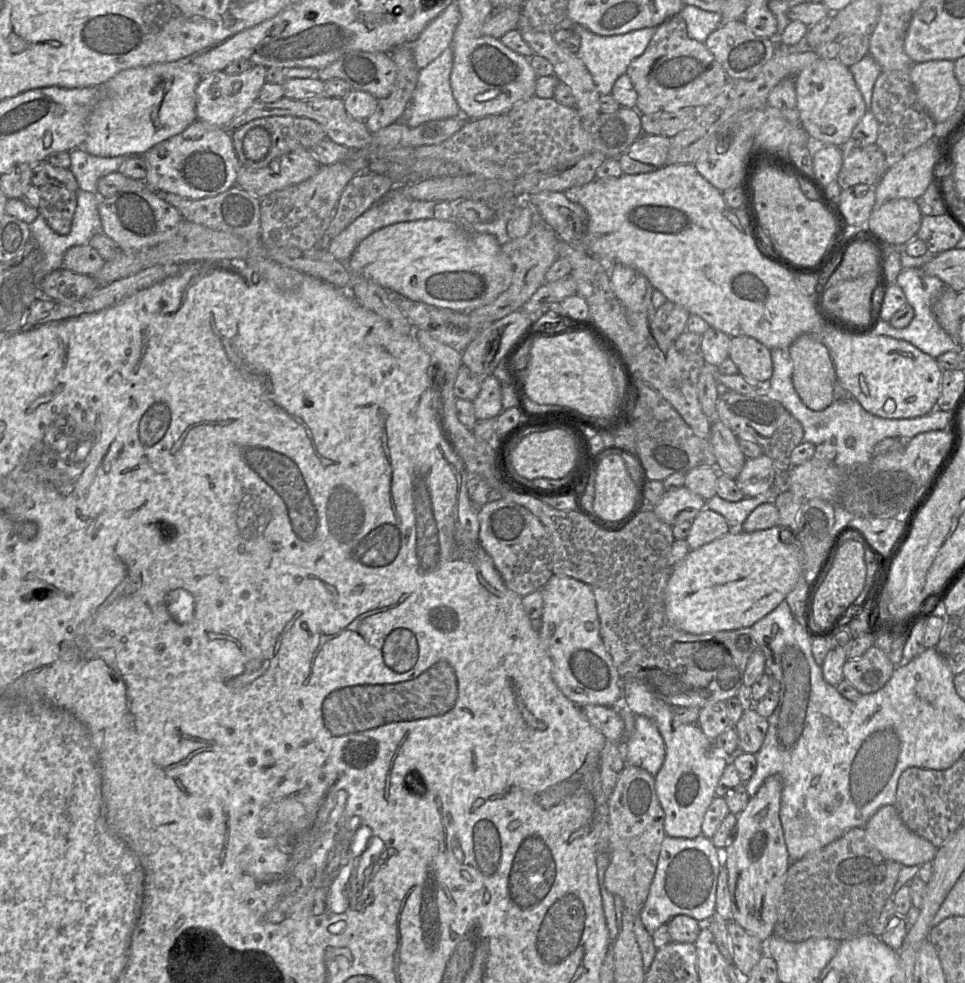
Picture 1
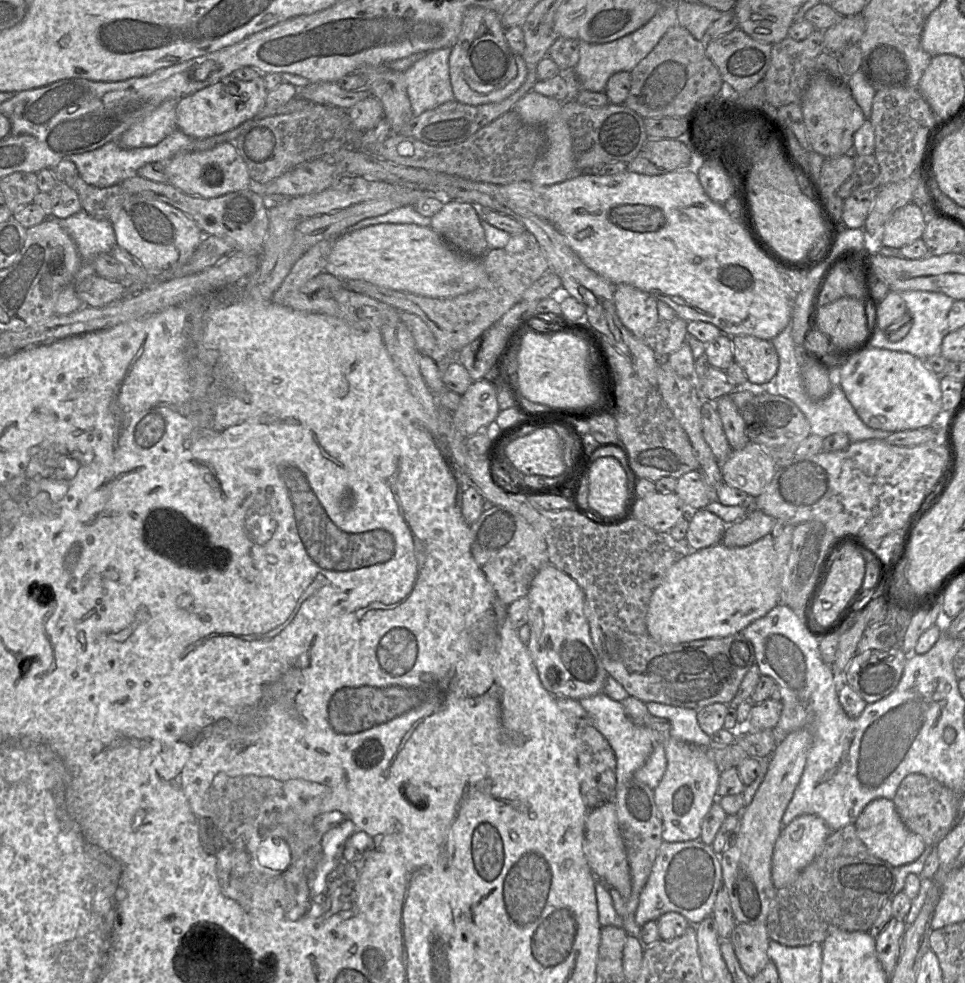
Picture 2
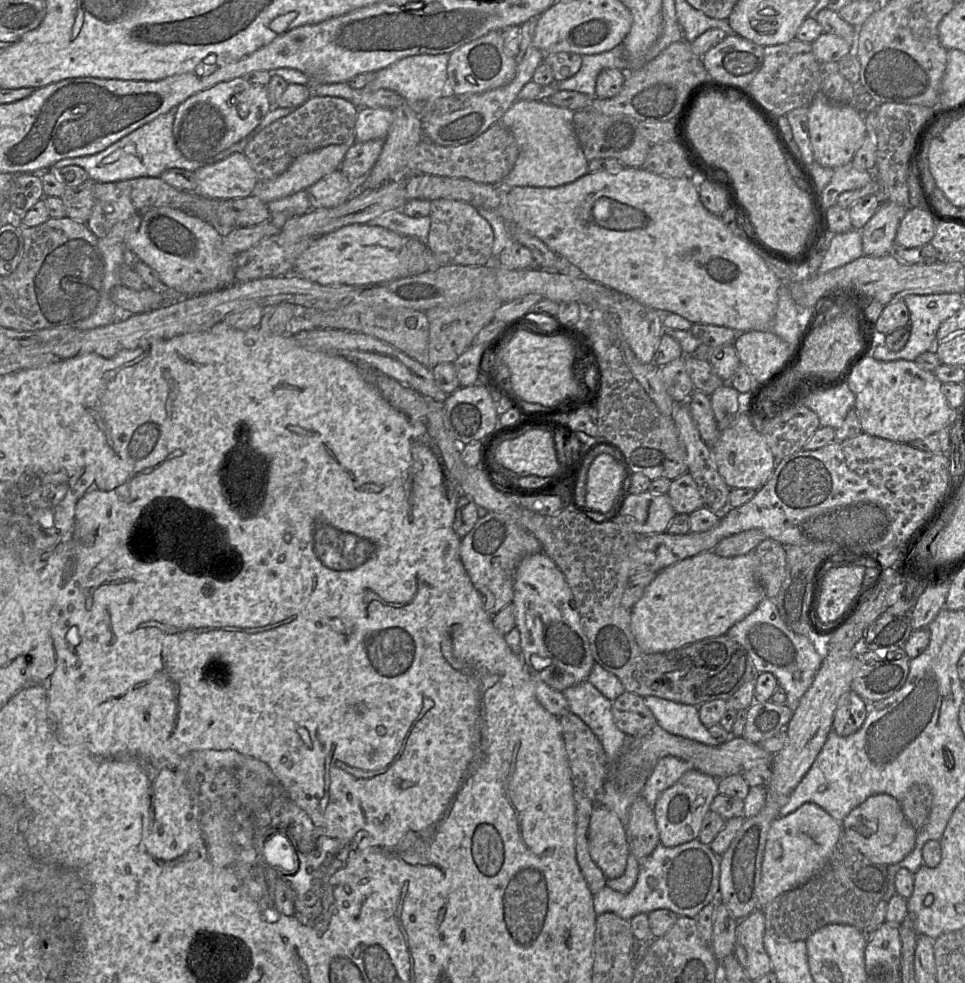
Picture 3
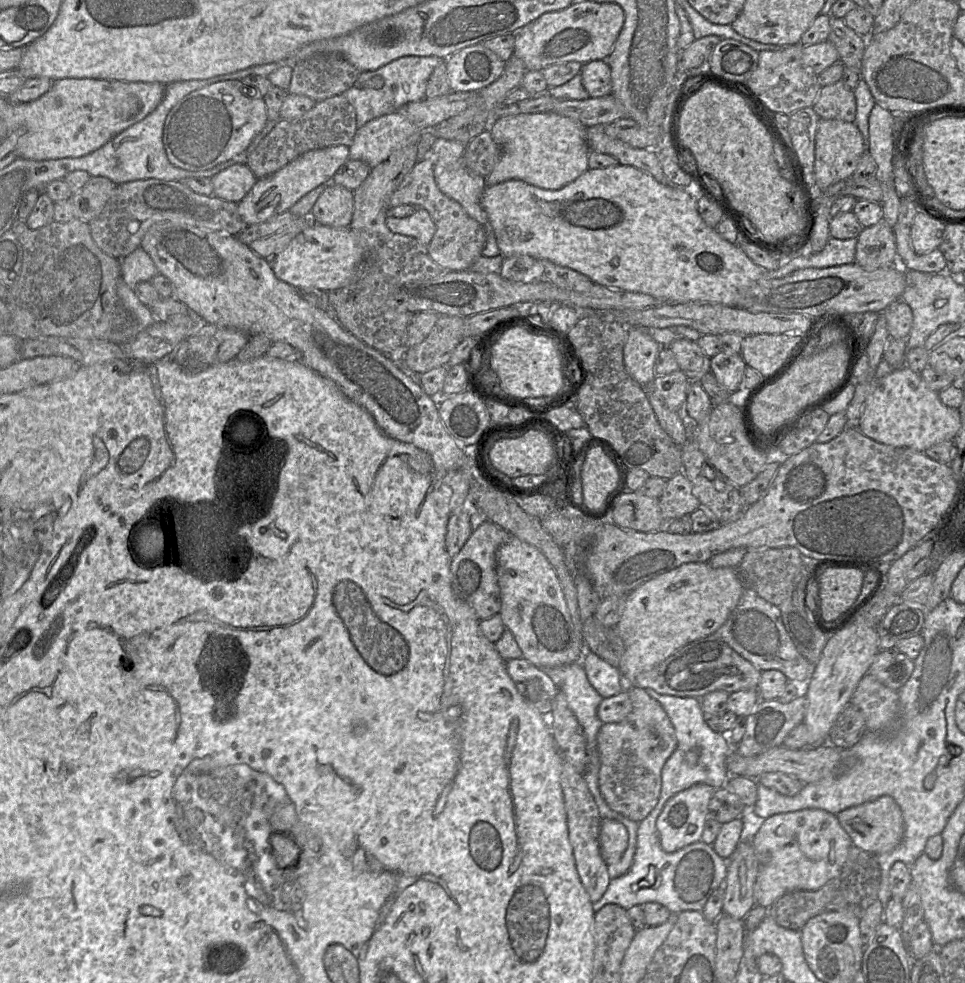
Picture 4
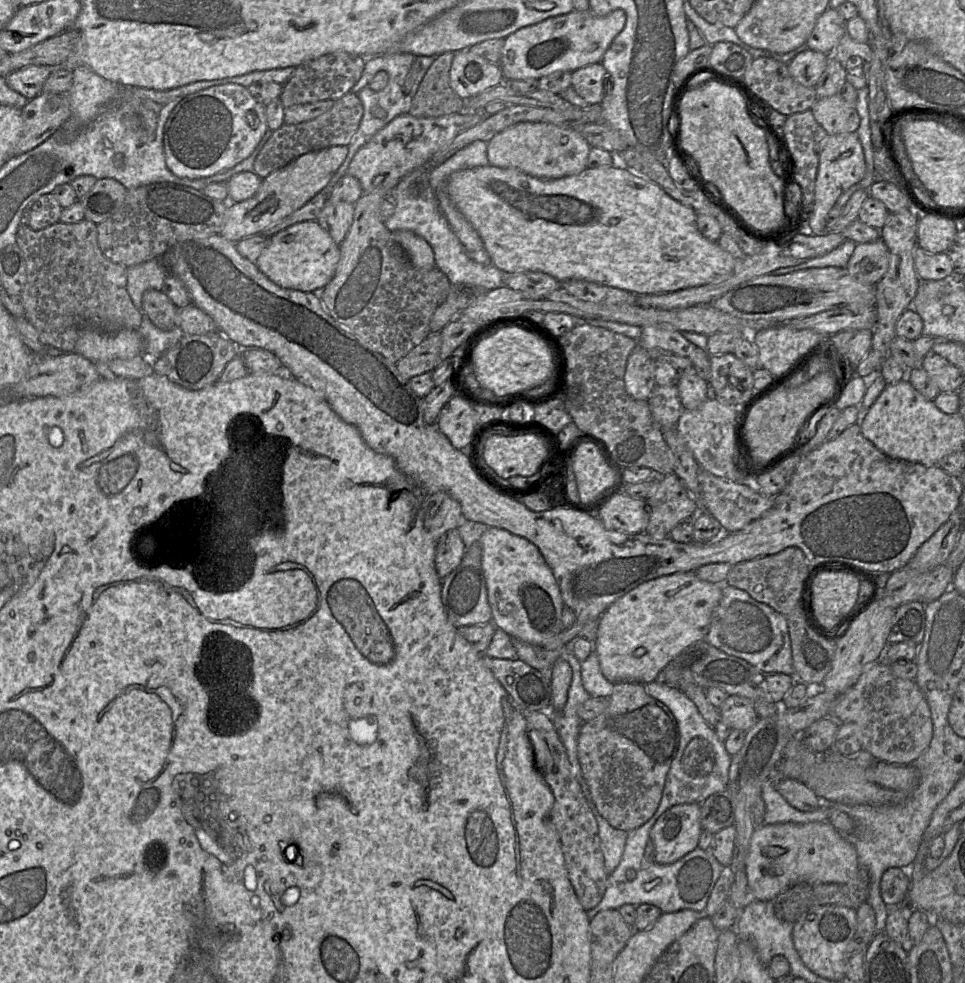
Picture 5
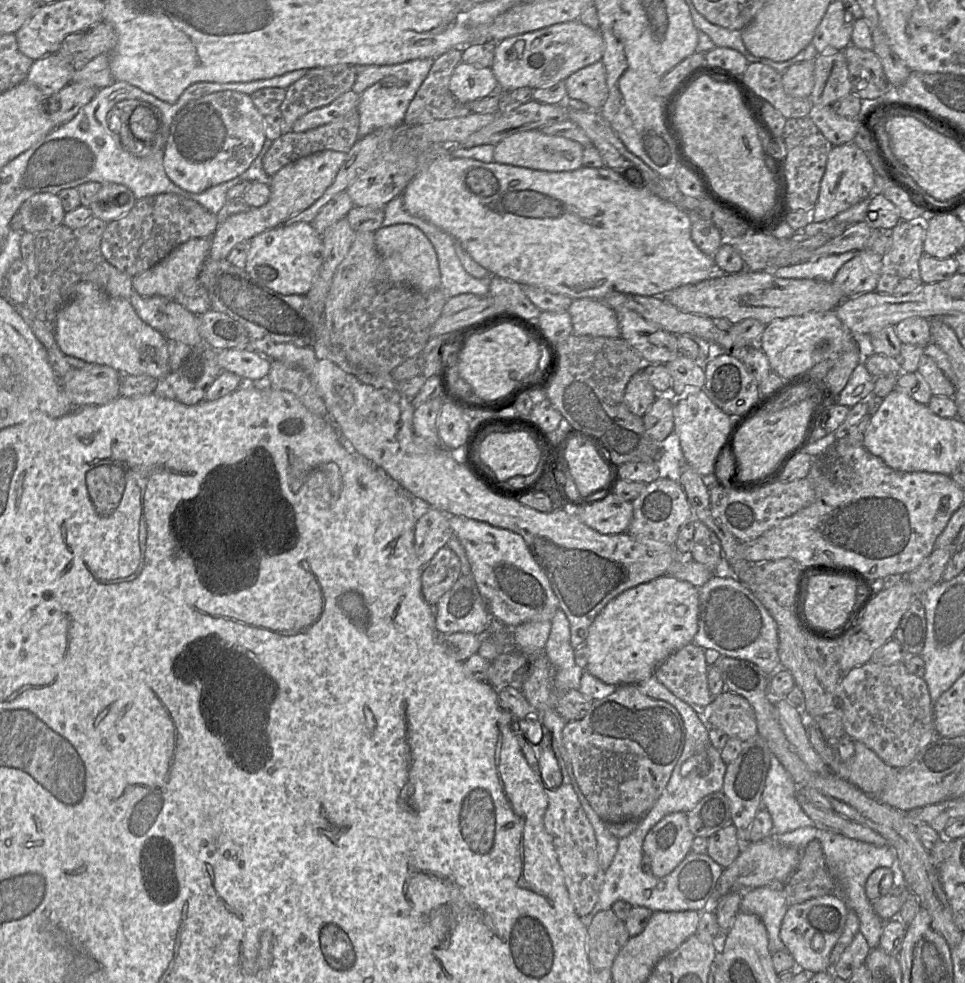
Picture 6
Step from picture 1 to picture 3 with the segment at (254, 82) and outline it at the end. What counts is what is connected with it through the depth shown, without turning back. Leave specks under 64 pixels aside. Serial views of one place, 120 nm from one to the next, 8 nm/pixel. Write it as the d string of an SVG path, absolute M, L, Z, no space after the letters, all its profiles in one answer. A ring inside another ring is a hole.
M237 77L187 98L177 106L174 116L173 136L178 150L189 160L201 161L249 138L271 109L266 87Z

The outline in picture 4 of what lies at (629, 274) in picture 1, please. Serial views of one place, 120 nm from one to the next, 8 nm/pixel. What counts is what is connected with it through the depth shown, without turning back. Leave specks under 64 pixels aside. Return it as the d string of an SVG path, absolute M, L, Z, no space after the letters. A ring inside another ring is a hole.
M628 327L628 338L623 349L624 365L628 374L641 386L649 386L655 378L655 359L659 344L650 336L647 328Z

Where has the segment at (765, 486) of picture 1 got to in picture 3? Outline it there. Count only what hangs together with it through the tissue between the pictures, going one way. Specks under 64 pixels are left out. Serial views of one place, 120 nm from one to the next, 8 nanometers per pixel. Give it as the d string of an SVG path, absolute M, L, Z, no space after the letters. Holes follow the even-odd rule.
M743 410L735 415L727 428L720 431L718 440L710 448L717 471L731 489L759 490L775 470L775 457Z

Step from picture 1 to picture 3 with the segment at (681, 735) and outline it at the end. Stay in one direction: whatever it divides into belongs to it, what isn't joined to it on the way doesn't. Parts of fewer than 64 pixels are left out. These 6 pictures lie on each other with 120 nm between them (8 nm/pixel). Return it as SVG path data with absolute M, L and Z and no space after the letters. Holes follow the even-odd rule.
M694 768L685 772L673 786L659 795L654 814L660 842L664 846L675 847L699 838L702 822L719 793L718 780Z

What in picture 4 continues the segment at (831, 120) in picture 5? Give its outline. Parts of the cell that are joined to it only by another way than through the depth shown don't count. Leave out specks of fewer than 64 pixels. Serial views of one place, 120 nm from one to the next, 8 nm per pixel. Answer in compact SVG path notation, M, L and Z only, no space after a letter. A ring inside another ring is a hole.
M841 80L823 86L812 108L820 119L853 123L856 118L854 90L846 88Z

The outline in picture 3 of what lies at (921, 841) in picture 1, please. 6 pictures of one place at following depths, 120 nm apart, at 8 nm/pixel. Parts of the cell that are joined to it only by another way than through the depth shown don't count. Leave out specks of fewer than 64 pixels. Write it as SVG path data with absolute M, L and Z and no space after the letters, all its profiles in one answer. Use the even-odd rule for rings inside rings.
M882 793L868 797L842 821L845 838L871 861L891 865L902 861L915 847L917 831L905 817L899 801Z

